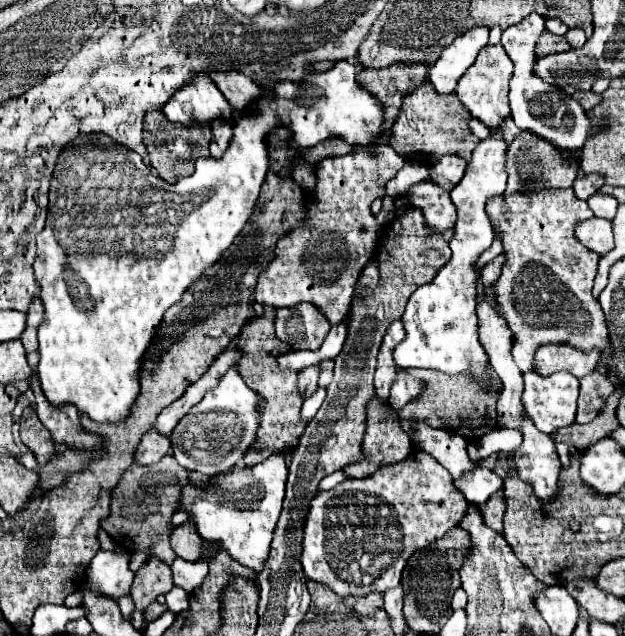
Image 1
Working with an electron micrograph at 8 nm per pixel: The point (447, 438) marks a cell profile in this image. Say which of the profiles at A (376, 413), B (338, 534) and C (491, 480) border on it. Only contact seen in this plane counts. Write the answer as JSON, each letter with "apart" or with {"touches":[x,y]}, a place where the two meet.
{"A":{"touches":[411,442]},"B":{"touches":[436,460]},"C":{"touches":[465,471]}}

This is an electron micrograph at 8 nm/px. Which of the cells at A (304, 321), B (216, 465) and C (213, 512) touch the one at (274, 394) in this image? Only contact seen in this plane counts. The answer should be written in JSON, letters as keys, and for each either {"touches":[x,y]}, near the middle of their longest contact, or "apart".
{"A":{"touches":[276,333]},"B":{"touches":[257,409]},"C":{"touches":[264,459]}}

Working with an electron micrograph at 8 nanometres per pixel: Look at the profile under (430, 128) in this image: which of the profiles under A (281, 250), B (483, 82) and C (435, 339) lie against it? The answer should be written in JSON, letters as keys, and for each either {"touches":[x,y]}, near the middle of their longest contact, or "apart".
{"A":{"touches":[396,151]},"B":{"touches":[462,103]},"C":{"touches":[473,150]}}

